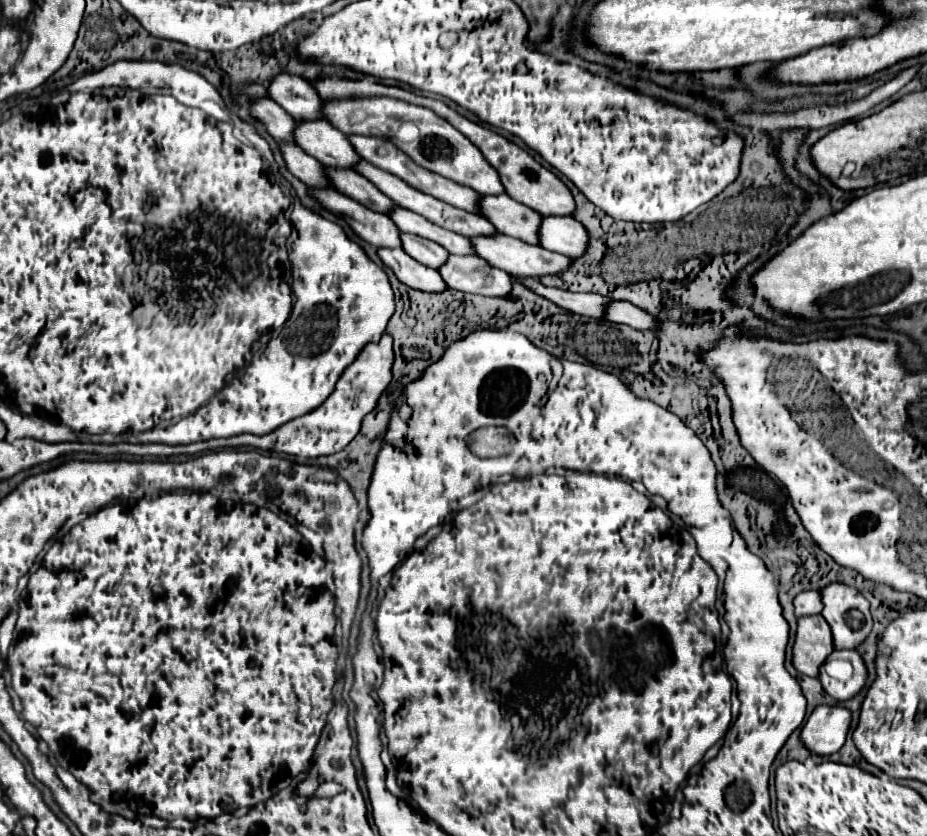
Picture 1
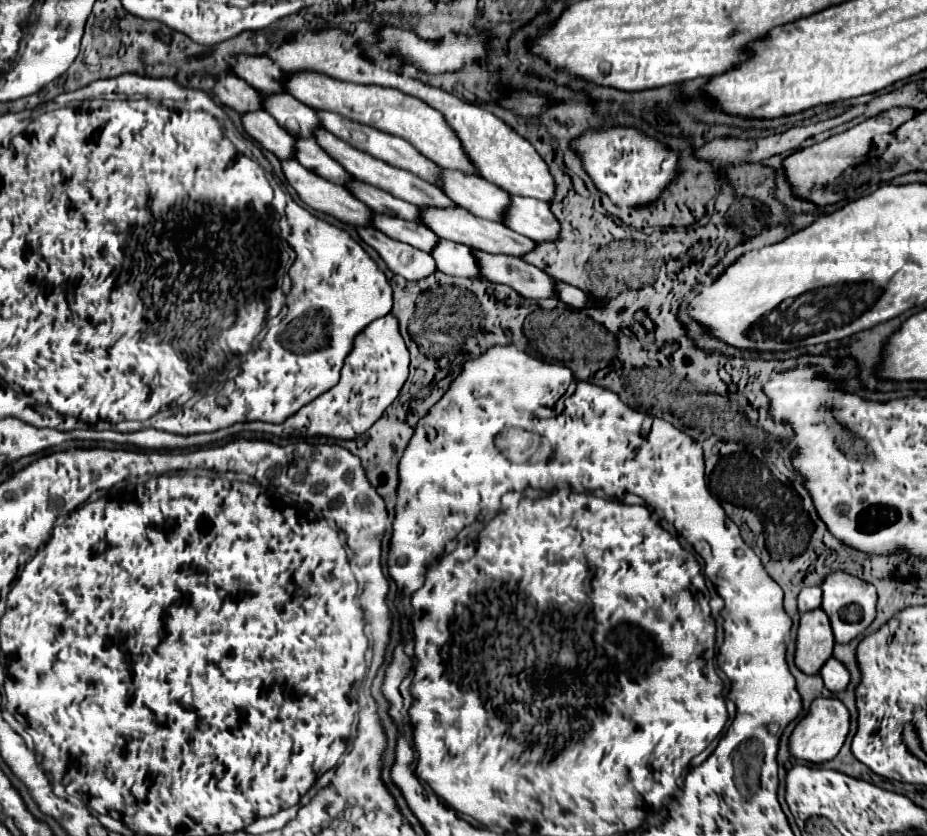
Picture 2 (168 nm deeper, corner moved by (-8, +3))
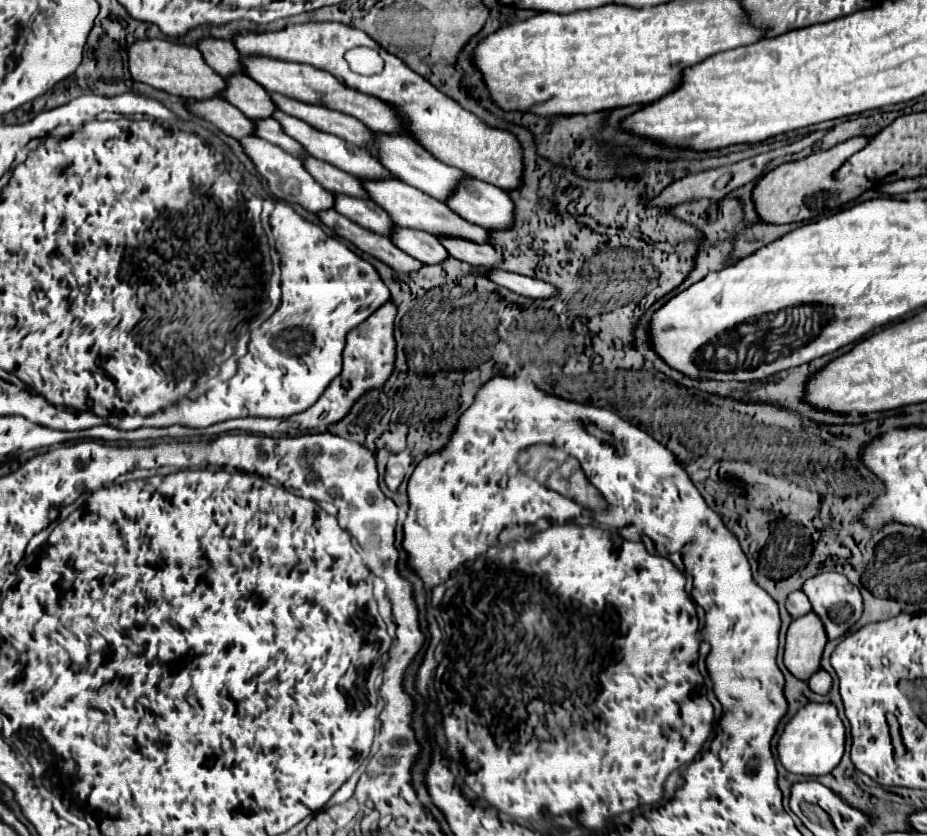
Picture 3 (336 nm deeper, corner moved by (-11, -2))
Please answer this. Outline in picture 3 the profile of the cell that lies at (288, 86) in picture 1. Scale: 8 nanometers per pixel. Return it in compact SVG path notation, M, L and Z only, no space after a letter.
M201 38L197 42L199 52L203 54L205 62L223 78L233 72L241 72L239 52L231 40L217 40L217 38Z

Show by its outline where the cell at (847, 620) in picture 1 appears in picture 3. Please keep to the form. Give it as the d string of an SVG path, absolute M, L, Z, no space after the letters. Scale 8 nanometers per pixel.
M839 572L817 574L817 576L809 578L809 580L805 580L805 584L803 584L801 590L807 594L807 598L811 602L811 610L821 618L823 628L825 628L829 640L841 638L863 614L863 602L861 602L861 594L857 592L857 586L853 586Z

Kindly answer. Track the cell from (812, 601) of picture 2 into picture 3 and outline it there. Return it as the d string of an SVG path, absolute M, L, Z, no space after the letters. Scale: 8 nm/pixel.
M801 590L791 592L791 594L787 596L785 608L787 608L787 612L791 614L791 618L797 618L797 616L807 614L807 612L811 610L811 606L809 606L809 598L805 598L805 594L801 594Z

